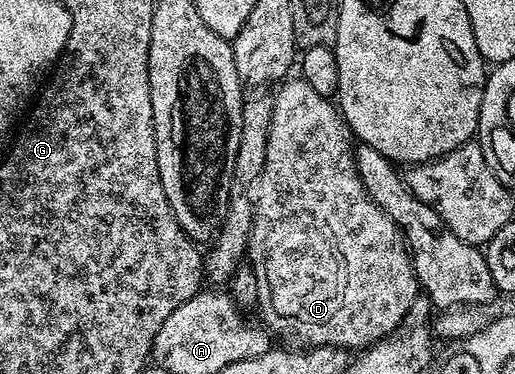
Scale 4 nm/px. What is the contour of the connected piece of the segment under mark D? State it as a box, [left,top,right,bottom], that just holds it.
[246,79,420,351]

